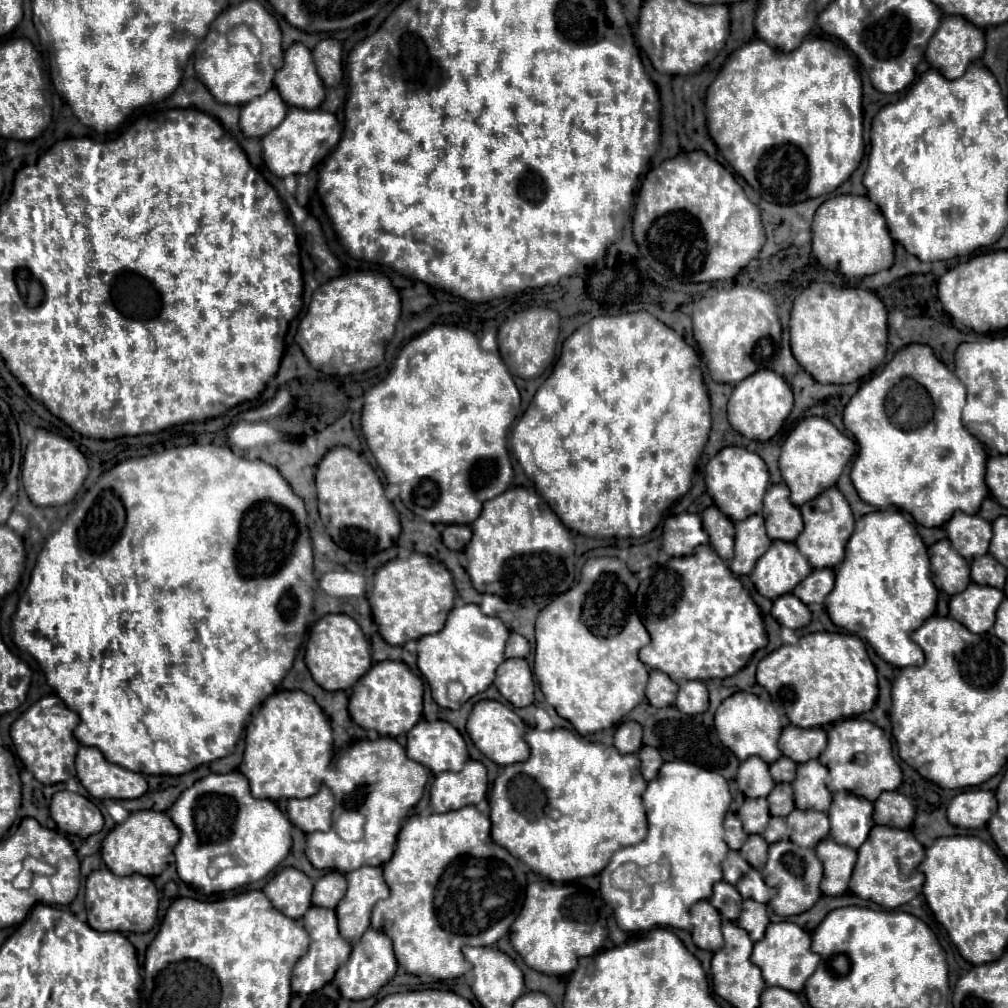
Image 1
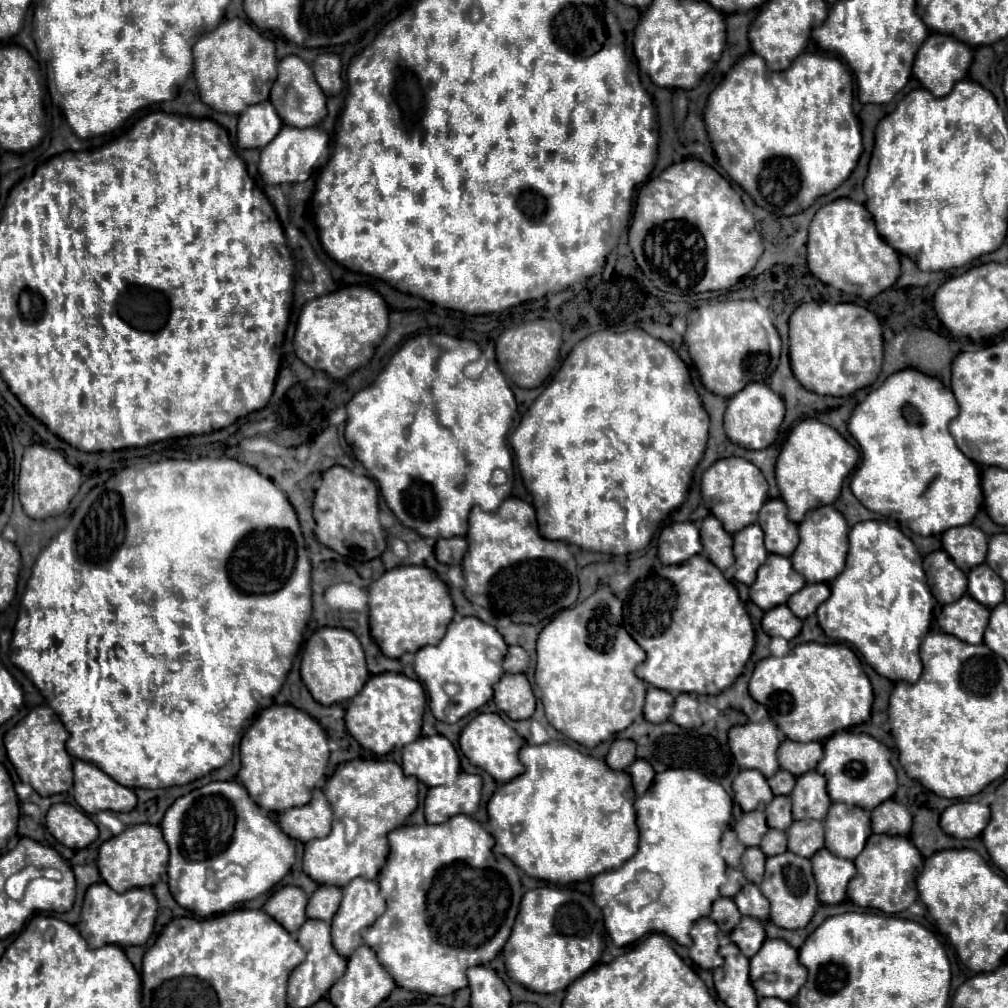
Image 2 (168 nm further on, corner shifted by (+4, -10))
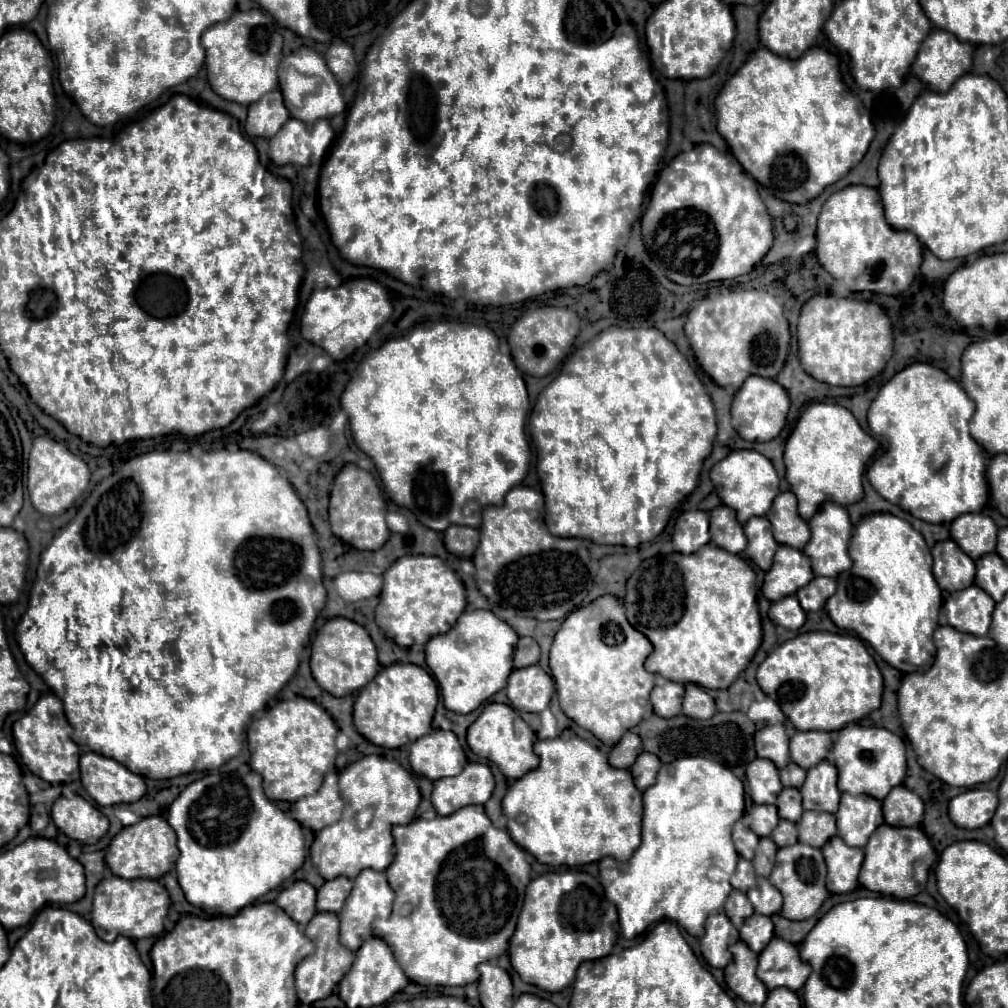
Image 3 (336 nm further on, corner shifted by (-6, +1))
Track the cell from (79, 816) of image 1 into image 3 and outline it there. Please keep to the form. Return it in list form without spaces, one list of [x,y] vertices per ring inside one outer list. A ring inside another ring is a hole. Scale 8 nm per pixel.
[[[80,795],[58,797],[52,805],[52,821],[80,843],[96,843],[108,831],[108,819]]]

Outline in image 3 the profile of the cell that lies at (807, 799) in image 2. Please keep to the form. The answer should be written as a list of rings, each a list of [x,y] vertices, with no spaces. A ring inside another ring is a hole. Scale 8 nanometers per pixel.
[[[820,761],[816,767],[808,769],[800,793],[804,809],[836,813],[840,801],[840,791],[836,787],[836,767],[828,761]]]

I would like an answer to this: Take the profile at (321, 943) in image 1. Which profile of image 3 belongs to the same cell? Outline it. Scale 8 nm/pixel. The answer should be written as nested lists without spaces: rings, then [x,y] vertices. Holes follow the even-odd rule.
[[[316,913],[312,921],[306,925],[306,937],[314,941],[316,951],[308,955],[296,967],[294,976],[298,1002],[310,1007],[314,1002],[328,997],[334,991],[334,987],[340,983],[344,973],[348,973],[354,961],[354,953],[348,947],[340,945],[338,941],[338,915],[336,913]]]

